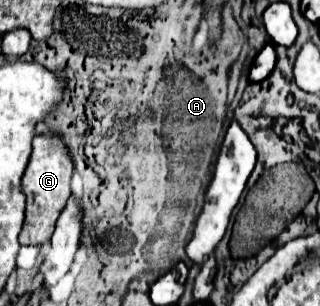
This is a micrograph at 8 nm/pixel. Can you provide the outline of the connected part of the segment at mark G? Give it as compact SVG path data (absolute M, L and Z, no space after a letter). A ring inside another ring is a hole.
M38 134L32 140L32 156L24 172L24 192L26 192L26 218L20 232L22 246L46 246L60 212L64 210L70 198L70 178L74 164L66 152L66 144L62 138L54 138L50 134Z

